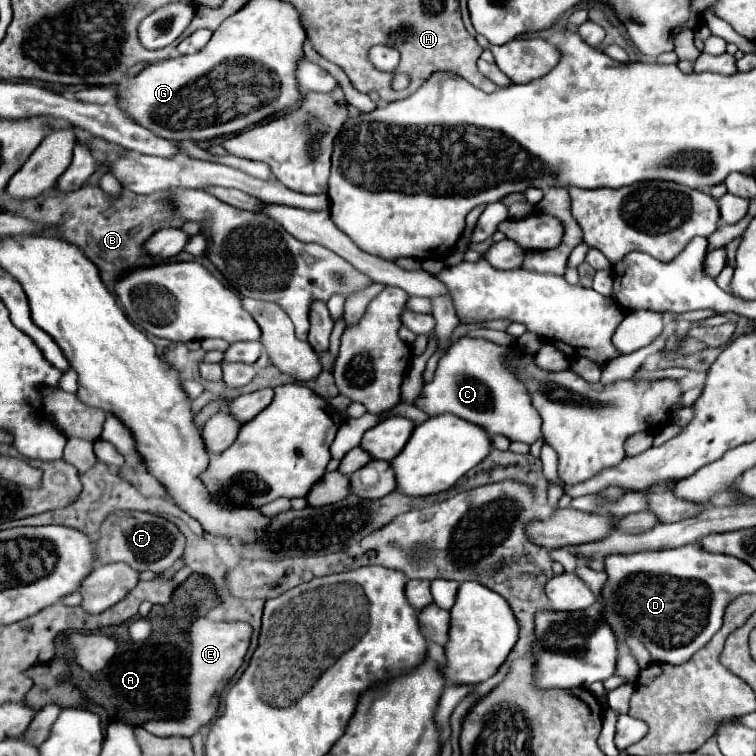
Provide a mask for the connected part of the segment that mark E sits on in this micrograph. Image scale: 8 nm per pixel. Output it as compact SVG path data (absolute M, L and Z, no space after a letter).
M198 617L190 625L190 675L188 675L188 709L182 719L166 721L148 721L144 729L156 737L192 737L202 725L210 723L218 709L218 697L226 689L228 681L234 677L238 667L244 661L244 655L250 645L252 627L248 623L212 623L204 617Z

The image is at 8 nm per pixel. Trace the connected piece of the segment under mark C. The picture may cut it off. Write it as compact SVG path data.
M458 339L456 343L452 343L450 351L438 361L434 379L424 385L416 407L430 417L454 413L470 423L478 423L478 427L486 427L486 431L490 431L492 435L504 435L510 441L522 441L532 445L538 439L544 439L540 431L542 419L532 407L530 397L526 395L526 387L502 363L502 353L508 351L516 349L500 347L486 339Z

